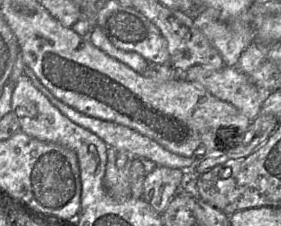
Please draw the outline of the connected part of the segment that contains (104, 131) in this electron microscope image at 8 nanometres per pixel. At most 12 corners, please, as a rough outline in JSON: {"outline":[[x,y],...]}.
{"outline":[[27,65],[26,75],[66,117],[107,146],[156,166],[186,171],[181,190],[199,195],[196,161],[118,123],[83,114],[57,99]]}

